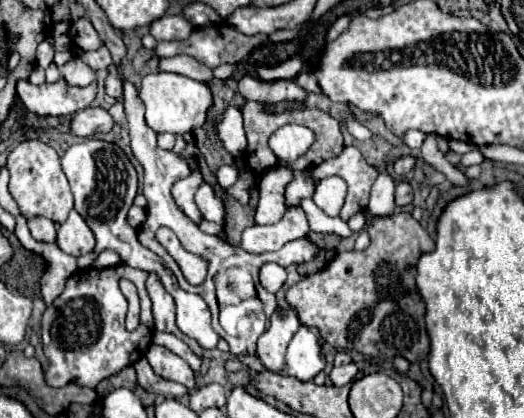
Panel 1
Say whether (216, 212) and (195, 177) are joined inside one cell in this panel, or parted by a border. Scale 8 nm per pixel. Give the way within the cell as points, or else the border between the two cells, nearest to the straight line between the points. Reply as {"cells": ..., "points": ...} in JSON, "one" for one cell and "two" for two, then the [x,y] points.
{"cells":"two","points":[[203,219],[202,214],[199,208],[197,207],[197,204],[195,203],[194,197],[195,189],[198,189],[198,186],[204,183]]}

